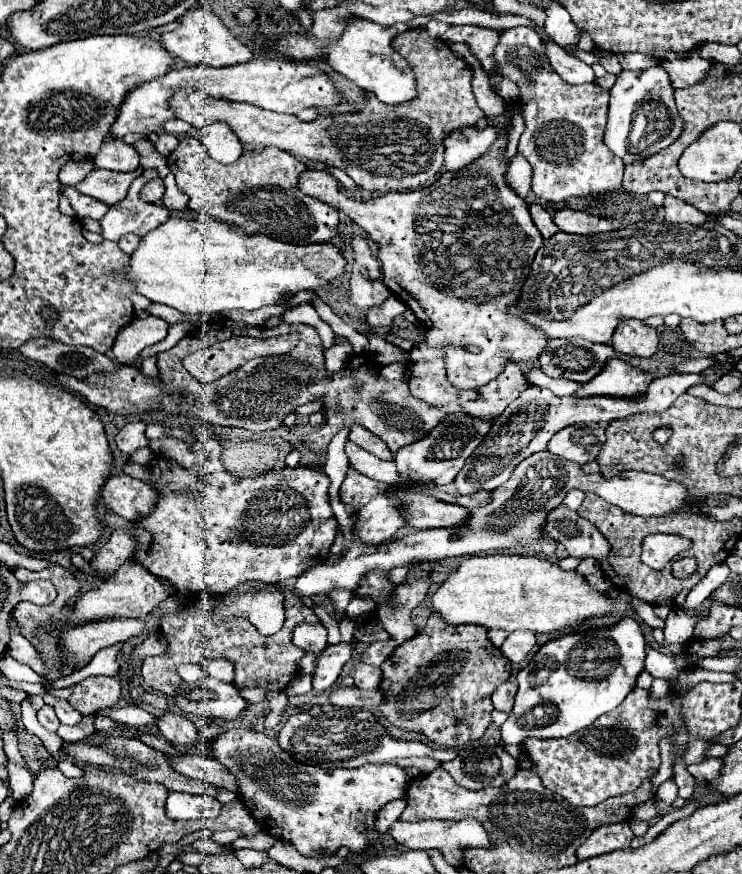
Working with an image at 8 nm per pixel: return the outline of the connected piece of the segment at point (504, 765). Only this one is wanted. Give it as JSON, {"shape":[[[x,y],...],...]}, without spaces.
{"shape":[[[479,739],[479,741],[471,741],[467,745],[463,745],[457,751],[457,757],[453,761],[441,763],[441,769],[447,771],[455,779],[455,783],[459,783],[461,787],[475,791],[475,789],[505,785],[517,771],[517,761],[501,745],[489,745],[489,741]]]}

